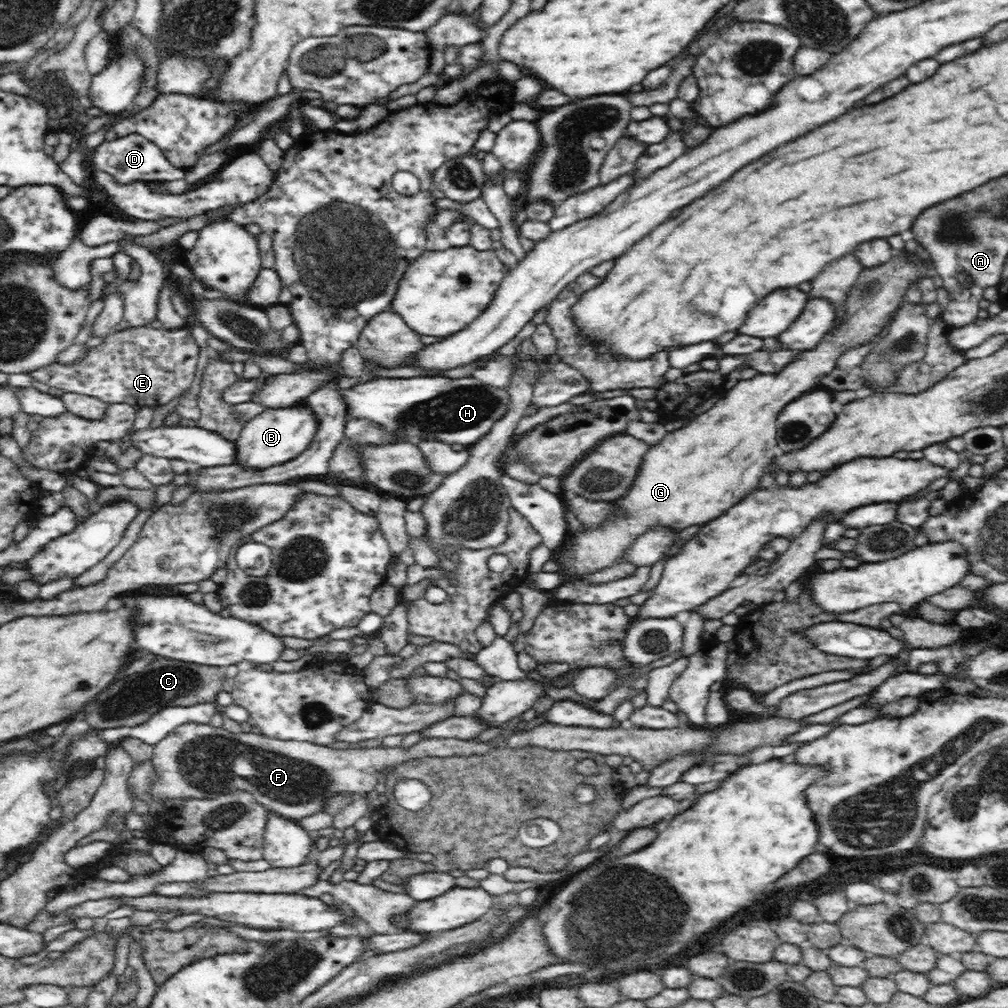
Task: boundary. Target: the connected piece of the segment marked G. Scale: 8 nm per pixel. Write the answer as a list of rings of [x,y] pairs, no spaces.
[[[902,249],[902,252],[892,254],[892,258],[884,264],[875,267],[864,267],[858,272],[858,278],[846,292],[840,309],[844,311],[841,321],[832,324],[832,328],[824,334],[822,340],[812,350],[800,352],[800,356],[786,364],[786,368],[778,374],[758,374],[750,380],[740,380],[728,394],[714,404],[710,410],[694,416],[687,425],[667,433],[662,440],[646,452],[644,462],[640,466],[636,482],[629,488],[623,497],[617,500],[621,508],[618,518],[608,521],[602,528],[584,530],[576,534],[572,540],[564,544],[558,554],[558,560],[568,578],[582,578],[596,570],[614,566],[623,562],[625,551],[635,542],[635,539],[652,528],[664,525],[674,531],[682,531],[689,526],[704,525],[708,521],[723,515],[732,505],[738,504],[746,495],[749,495],[758,486],[760,478],[766,474],[766,469],[772,465],[777,452],[778,412],[788,400],[796,400],[796,396],[804,396],[804,392],[812,392],[818,388],[820,378],[836,368],[838,357],[852,348],[869,343],[882,332],[886,322],[890,322],[898,308],[904,303],[906,291],[910,285],[916,285],[920,279],[931,277],[935,270],[930,261],[924,261],[912,250]]]

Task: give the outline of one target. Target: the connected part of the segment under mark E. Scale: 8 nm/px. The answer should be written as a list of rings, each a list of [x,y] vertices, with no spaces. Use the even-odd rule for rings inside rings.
[[[127,327],[106,335],[100,345],[90,347],[86,356],[72,364],[56,362],[38,371],[24,373],[65,393],[86,395],[105,403],[135,405],[138,409],[144,406],[156,408],[168,404],[190,388],[198,353],[189,327],[172,330]]]

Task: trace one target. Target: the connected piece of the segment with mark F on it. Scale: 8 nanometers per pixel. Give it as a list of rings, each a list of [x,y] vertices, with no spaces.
[[[184,722],[170,732],[166,738],[154,745],[151,763],[157,772],[157,779],[151,788],[153,794],[162,797],[164,802],[172,799],[214,799],[222,794],[234,791],[246,791],[253,794],[254,799],[268,811],[282,817],[297,819],[316,814],[321,806],[333,796],[334,792],[349,792],[360,795],[361,792],[372,792],[378,784],[378,774],[386,766],[400,764],[412,759],[425,759],[427,756],[464,756],[464,754],[485,755],[492,746],[486,743],[460,739],[424,739],[419,740],[410,749],[401,747],[367,749],[332,749],[306,741],[289,741],[273,739],[261,734],[251,733],[245,727],[241,732],[230,732],[222,727],[210,724]]]

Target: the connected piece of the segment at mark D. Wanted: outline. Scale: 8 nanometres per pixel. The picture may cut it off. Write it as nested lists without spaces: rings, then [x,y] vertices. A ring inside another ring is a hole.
[[[131,134],[117,137],[112,141],[101,142],[92,153],[92,165],[98,172],[110,174],[116,183],[131,184],[144,183],[170,183],[185,179],[184,170],[174,167],[166,156],[160,152],[160,148],[143,136]]]

